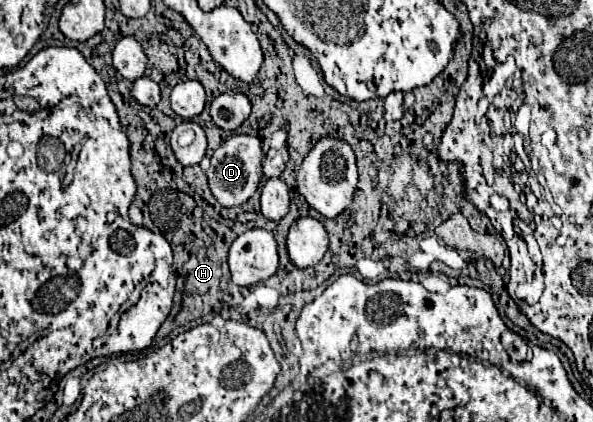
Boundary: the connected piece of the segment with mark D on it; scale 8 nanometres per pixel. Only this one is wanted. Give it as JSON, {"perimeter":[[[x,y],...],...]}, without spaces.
{"perimeter":[[[233,135],[229,137],[211,157],[211,165],[207,169],[207,179],[211,193],[223,207],[237,207],[243,205],[259,187],[261,181],[261,141],[253,135]]]}

